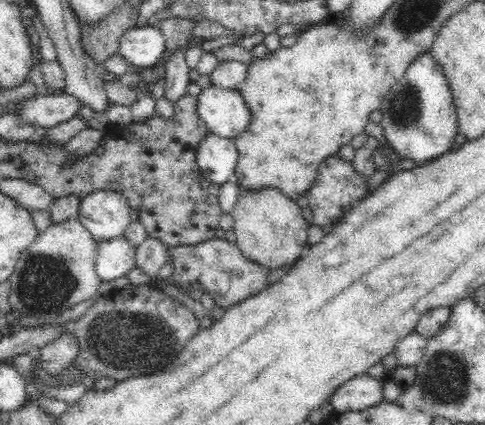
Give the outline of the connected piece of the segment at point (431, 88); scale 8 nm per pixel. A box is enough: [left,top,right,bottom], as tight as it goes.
[379,52,459,166]

